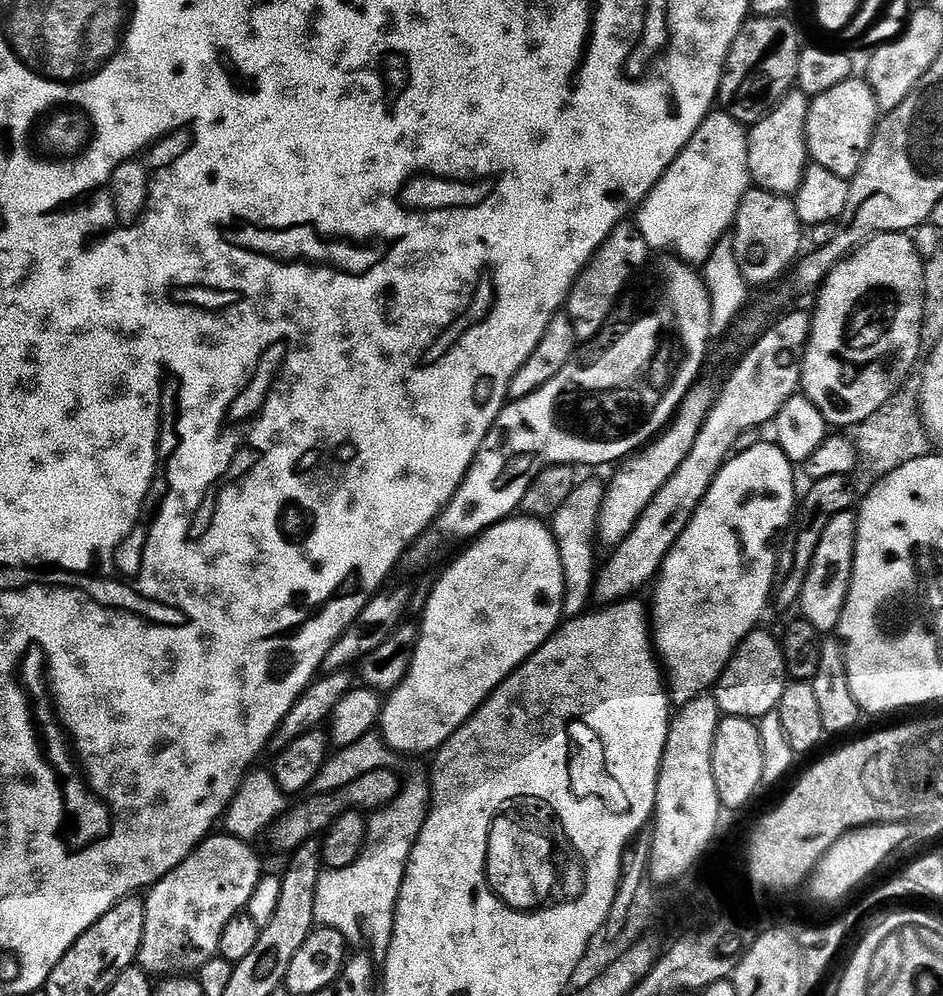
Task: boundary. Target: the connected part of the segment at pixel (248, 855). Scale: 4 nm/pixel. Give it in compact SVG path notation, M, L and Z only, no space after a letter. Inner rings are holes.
M227 834L216 835L209 835L208 839L197 844L196 849L173 872L147 889L144 900L146 926L142 930L142 946L136 955L136 964L149 977L172 978L177 974L199 973L200 967L219 953L222 930L226 930L233 918L247 909L254 897L254 890L262 875L259 854L252 849L253 845L249 841Z

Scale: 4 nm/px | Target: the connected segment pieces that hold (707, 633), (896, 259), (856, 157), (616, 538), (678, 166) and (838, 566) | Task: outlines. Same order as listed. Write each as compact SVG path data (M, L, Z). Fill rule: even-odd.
M759 442L749 448L737 451L722 465L720 472L713 478L709 492L705 494L696 512L689 518L688 525L682 530L680 537L674 542L671 550L665 554L664 562L654 580L656 589L652 592L652 604L650 600L650 627L657 657L661 665L666 669L666 680L670 685L671 695L677 705L686 704L696 696L705 695L709 689L720 681L720 675L726 670L730 658L736 653L736 648L759 625L756 623L759 622L760 615L766 610L769 611L770 601L774 595L774 585L778 580L778 575L776 576L776 552L772 549L772 543L775 542L776 535L787 524L791 525L793 523L794 515L797 513L798 492L796 496L796 480L798 481L798 472L793 461L788 459L787 454L775 442L769 442L769 444Z
M903 232L878 233L861 244L851 255L847 255L825 278L814 302L820 308L832 312L832 300L856 300L864 289L875 285L891 285L899 293L902 302L916 300L916 288L924 288L925 261L920 260L920 252L911 235Z
M853 78L811 97L806 118L808 155L843 180L851 180L878 127L878 101L867 79Z
M693 387L685 396L670 423L664 431L659 433L651 442L643 445L635 454L629 455L616 469L616 477L609 482L603 493L598 513L598 540L602 545L617 546L635 528L640 516L650 506L650 502L658 494L661 487L682 466L683 460L690 454L703 424L707 420L708 412L714 401L714 392L708 388Z
M713 110L698 126L694 138L681 150L674 162L658 178L658 182L634 212L634 223L642 238L646 238L649 249L669 248L677 252L679 259L691 266L703 266L712 254L712 249L735 225L738 206L748 193L750 177L748 174L748 133L745 125L730 113Z
M852 510L839 512L834 514L834 518L830 518L826 530L822 530L822 538L818 538L818 550L814 550L814 560L810 562L810 570L802 586L798 605L799 615L822 634L835 633L840 627L856 557L857 519L857 513Z

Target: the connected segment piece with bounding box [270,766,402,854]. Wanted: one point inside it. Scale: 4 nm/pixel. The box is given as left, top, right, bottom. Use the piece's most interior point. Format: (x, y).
(375, 790)

